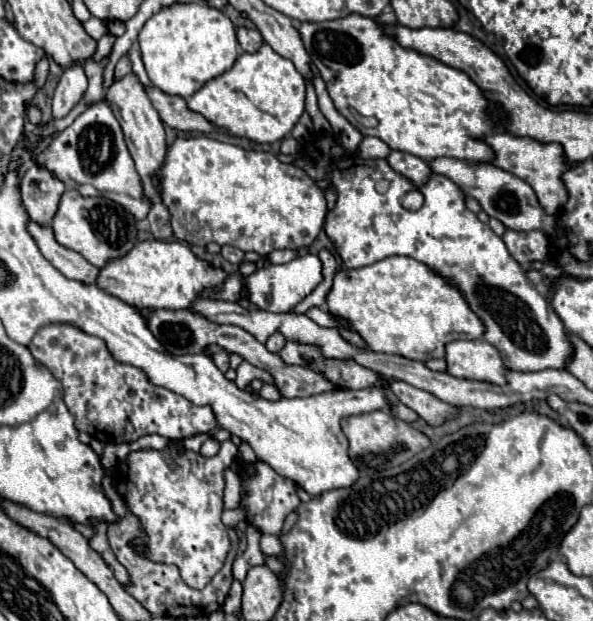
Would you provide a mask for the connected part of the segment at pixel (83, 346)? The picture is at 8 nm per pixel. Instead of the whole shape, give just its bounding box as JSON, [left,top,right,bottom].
[27,323,215,443]

